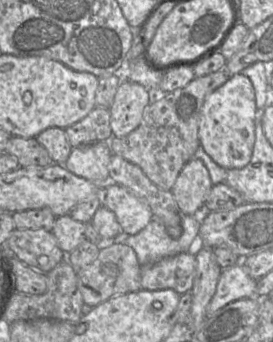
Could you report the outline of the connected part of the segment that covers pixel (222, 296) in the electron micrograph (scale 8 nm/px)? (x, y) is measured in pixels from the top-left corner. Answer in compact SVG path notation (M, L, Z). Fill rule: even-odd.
M242 263L222 270L216 292L207 306L207 315L212 315L227 304L256 295L257 281L246 271Z

